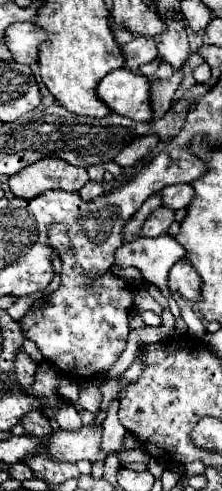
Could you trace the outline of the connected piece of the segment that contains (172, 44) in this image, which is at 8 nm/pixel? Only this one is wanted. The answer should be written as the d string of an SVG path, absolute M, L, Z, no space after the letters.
M181 17L177 19L165 19L169 29L159 39L159 57L163 57L167 63L173 65L173 69L183 69L185 61L189 59L189 41L183 27Z

